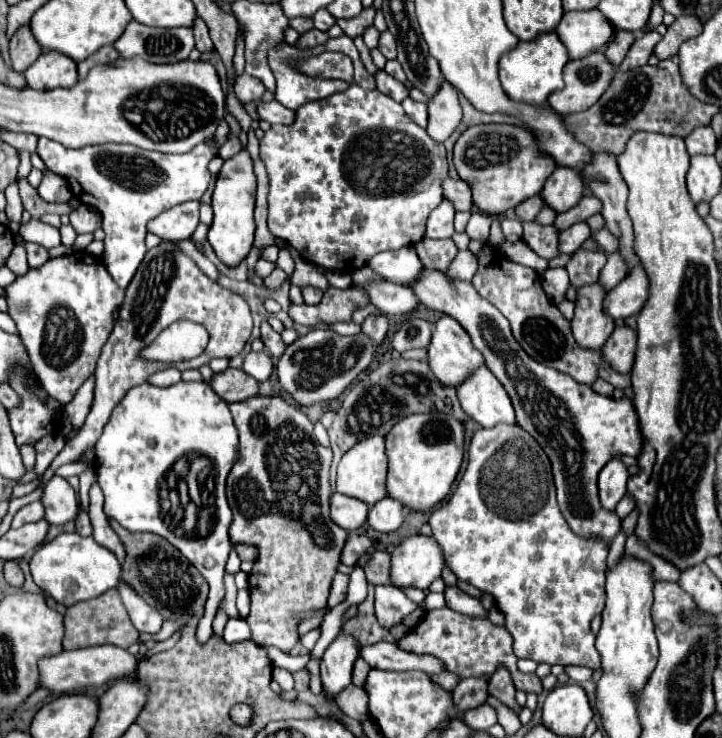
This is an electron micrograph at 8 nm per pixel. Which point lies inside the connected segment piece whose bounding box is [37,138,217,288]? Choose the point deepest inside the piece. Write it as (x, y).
(129, 186)

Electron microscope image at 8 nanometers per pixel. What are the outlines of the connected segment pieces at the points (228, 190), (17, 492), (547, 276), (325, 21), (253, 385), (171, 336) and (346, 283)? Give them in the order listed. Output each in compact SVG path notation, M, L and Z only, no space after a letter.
M241 150L233 158L225 160L221 172L217 174L215 190L213 190L213 224L209 228L207 240L213 246L215 254L221 262L227 266L237 266L251 250L253 234L255 234L255 222L253 222L253 208L255 208L255 172L253 172L253 160L247 150Z
M43 474L42 475L37 475L37 477L29 483L16 484L14 486L15 488L13 488L11 499L27 495L30 492L34 491L40 485L40 483L42 481L42 477L43 477Z
M549 268L541 274L543 278L543 290L547 294L547 298L557 306L565 300L565 294L567 294L567 288L569 288L569 276L567 276L567 270L565 268Z
M321 8L321 10L317 10L313 16L313 24L315 24L315 28L317 30L323 30L323 32L327 32L333 24L335 24L335 18L325 10L325 8Z
M227 368L225 372L213 374L213 378L207 382L213 392L223 398L225 402L241 402L259 392L259 382L251 376L247 376L243 370Z
M181 320L165 328L157 340L153 340L147 350L141 352L145 360L161 360L161 362L181 362L199 356L207 346L209 334L201 324L193 324L189 320Z
M327 272L327 282L333 288L349 288L351 286L351 274L341 274L341 272Z

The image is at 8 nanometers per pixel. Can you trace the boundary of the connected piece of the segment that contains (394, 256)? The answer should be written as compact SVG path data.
M403 246L399 250L389 250L373 256L367 266L379 274L383 280L411 288L413 282L421 276L425 266L421 264L413 246Z

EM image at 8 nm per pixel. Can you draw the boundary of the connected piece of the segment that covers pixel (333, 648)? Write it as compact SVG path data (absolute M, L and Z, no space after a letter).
M339 634L321 658L321 682L329 698L351 684L353 664L359 658L359 642L351 634Z

